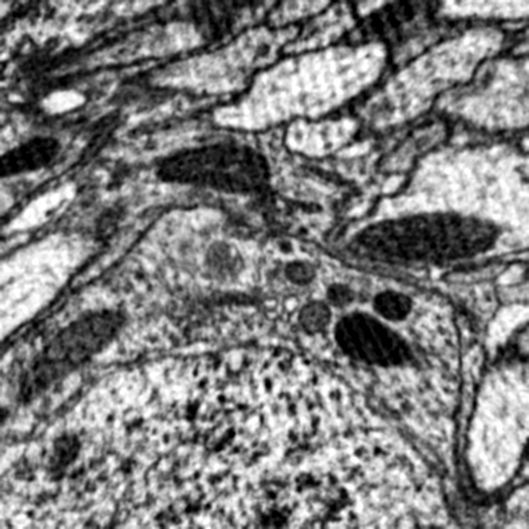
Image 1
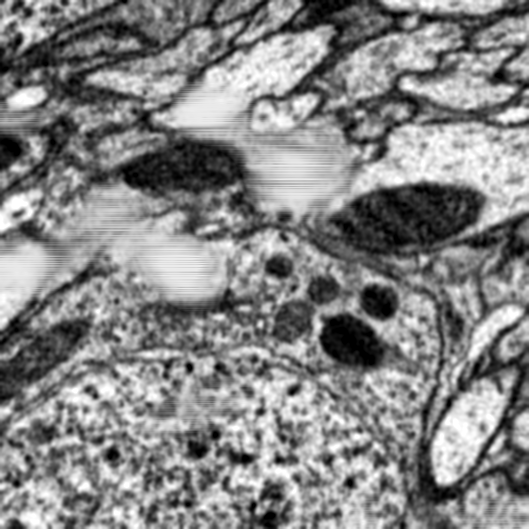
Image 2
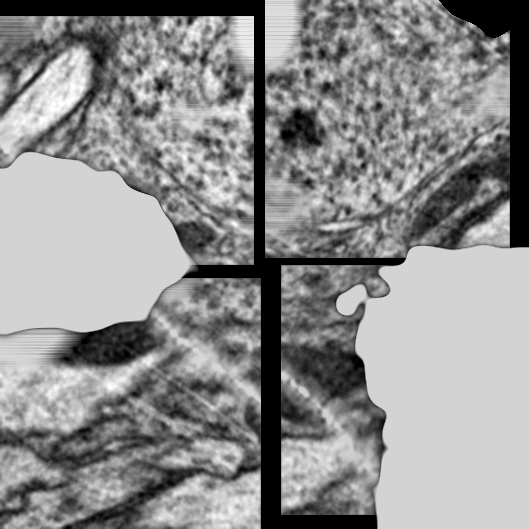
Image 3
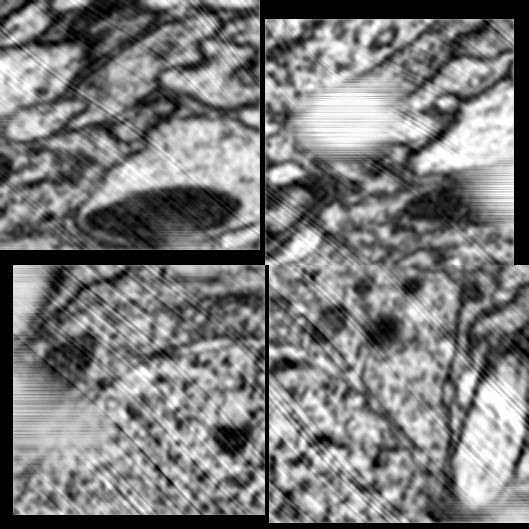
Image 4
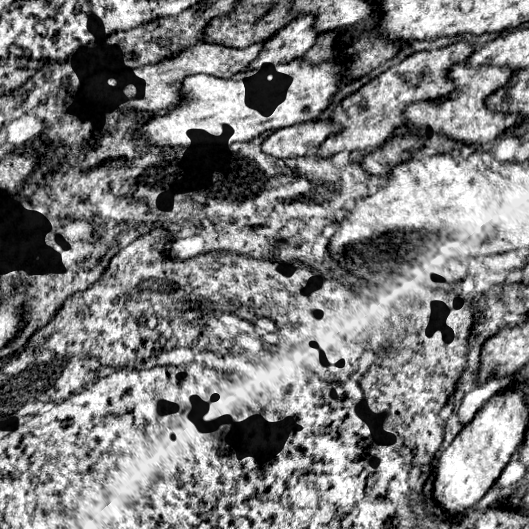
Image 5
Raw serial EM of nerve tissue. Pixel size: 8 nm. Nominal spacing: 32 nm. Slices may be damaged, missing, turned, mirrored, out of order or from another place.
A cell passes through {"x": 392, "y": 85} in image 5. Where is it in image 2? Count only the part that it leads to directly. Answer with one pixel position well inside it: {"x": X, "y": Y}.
{"x": 365, "y": 72}

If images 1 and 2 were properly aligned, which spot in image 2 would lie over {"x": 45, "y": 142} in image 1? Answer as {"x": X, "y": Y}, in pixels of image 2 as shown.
{"x": 16, "y": 140}

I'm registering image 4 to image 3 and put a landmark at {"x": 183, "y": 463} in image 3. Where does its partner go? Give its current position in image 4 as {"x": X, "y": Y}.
{"x": 66, "y": 106}

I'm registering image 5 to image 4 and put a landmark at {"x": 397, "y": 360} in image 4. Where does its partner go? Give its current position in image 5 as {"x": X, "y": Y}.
{"x": 403, "y": 374}

